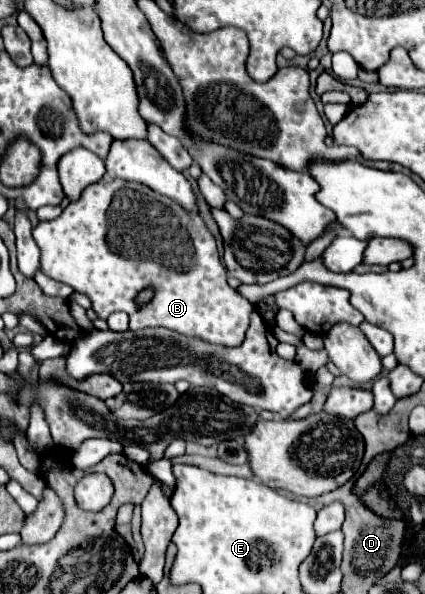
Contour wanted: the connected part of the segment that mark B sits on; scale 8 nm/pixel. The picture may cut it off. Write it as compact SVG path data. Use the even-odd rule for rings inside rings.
M111 179L107 183L99 181L95 185L89 185L81 199L77 203L69 203L63 213L53 219L53 221L41 221L35 229L33 229L33 237L37 241L37 245L41 247L41 271L55 279L55 281L61 281L61 283L67 283L69 287L73 287L77 293L83 293L91 299L91 305L93 305L93 311L97 313L99 319L107 319L111 313L115 311L125 311L129 315L129 329L131 331L137 331L137 329L145 329L145 327L165 327L165 329L171 329L171 331L177 331L185 337L197 337L197 339L203 339L203 341L209 341L213 345L225 345L225 347L237 347L243 343L245 339L245 331L249 329L249 317L251 313L255 311L253 309L253 303L247 301L241 293L237 293L235 289L229 287L227 283L227 269L225 265L219 261L219 255L217 255L217 245L215 245L215 239L213 235L209 233L209 229L205 227L203 219L197 215L197 213L187 213L179 203L175 203L173 199L169 197L163 197L155 191L151 191L149 187L141 185L141 183L129 183L129 181L123 181L123 179ZM147 287L153 287L153 305L135 305L135 299L137 295L147 289Z

